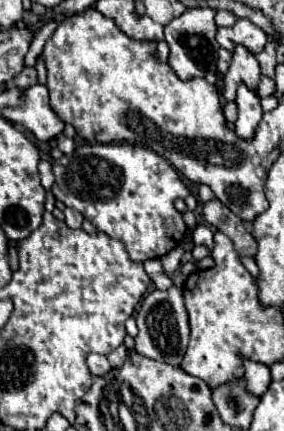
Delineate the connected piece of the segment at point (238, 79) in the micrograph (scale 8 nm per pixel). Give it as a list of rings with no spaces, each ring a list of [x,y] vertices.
[[[236,45],[232,53],[232,63],[228,67],[228,73],[224,75],[224,98],[226,101],[235,101],[236,87],[238,83],[248,83],[248,87],[256,89],[260,83],[260,65],[244,45]]]

